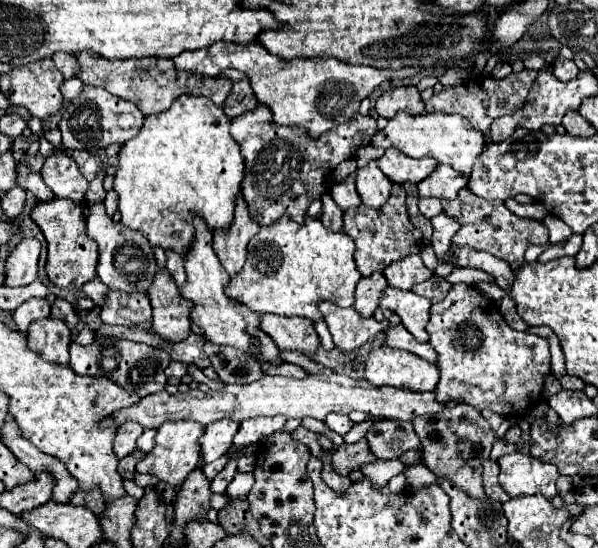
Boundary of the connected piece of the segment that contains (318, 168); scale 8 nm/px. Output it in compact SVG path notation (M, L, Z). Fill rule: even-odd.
M258 105L256 111L250 111L248 115L240 115L240 119L234 119L230 133L240 143L242 157L246 161L242 197L248 203L252 219L256 219L258 225L270 225L278 221L282 215L290 215L296 223L304 223L304 217L320 217L320 195L328 191L326 177L334 171L334 165L354 157L360 147L370 145L370 139L378 133L378 127L332 127L318 139L312 139L308 131L300 127L272 127L272 113L266 107Z

